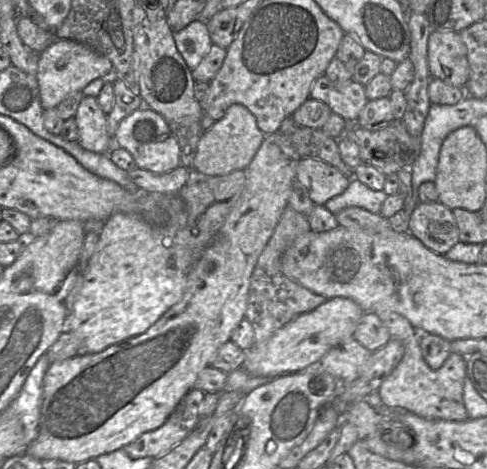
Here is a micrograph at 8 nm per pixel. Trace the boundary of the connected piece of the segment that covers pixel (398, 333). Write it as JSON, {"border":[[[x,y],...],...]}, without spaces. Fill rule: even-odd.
{"border":[[[393,311],[374,313],[388,328],[392,339],[401,341],[405,349],[402,360],[378,389],[383,407],[407,411],[426,419],[457,422],[467,420],[469,416],[463,401],[463,386],[467,378],[466,357],[451,353],[439,369],[432,370],[422,355],[421,333],[404,316]]]}

